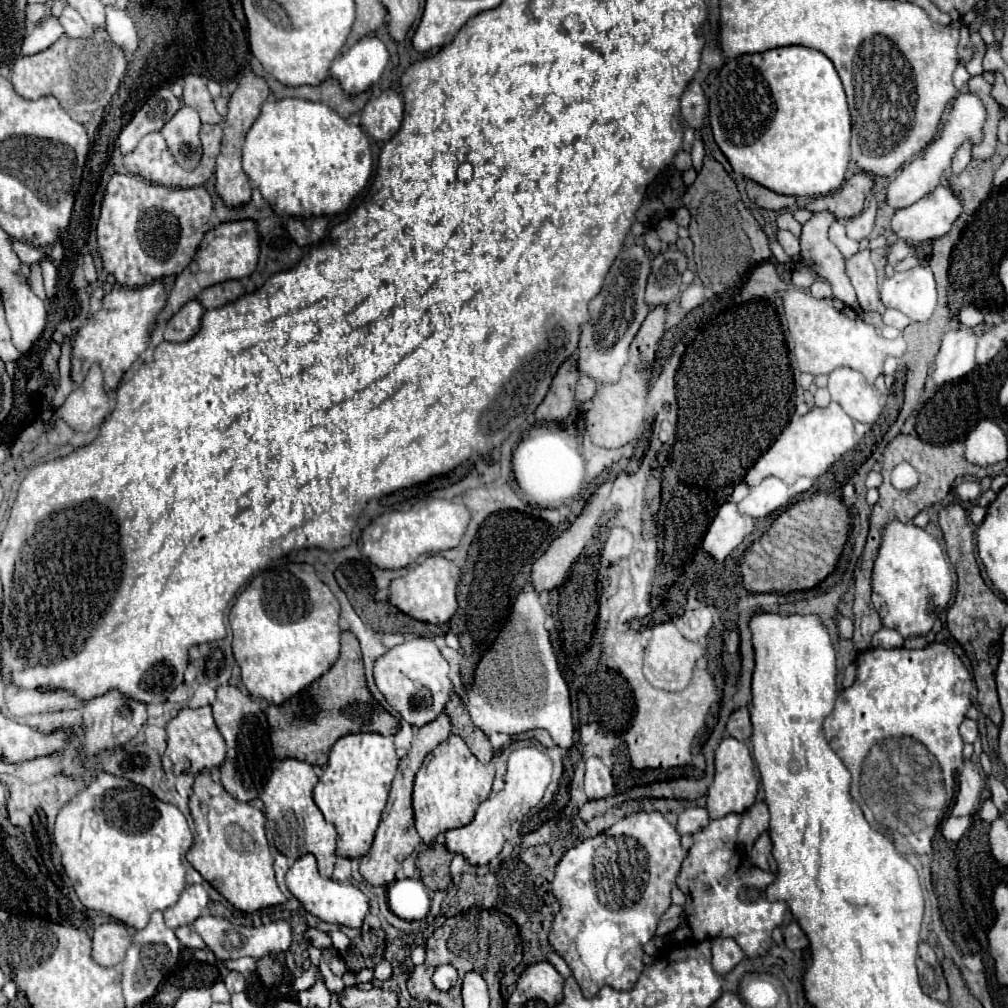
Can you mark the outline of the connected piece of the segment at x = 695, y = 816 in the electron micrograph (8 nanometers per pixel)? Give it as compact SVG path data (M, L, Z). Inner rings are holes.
M690 807L690 809L680 813L676 827L678 827L680 835L684 835L684 833L696 833L698 829L706 827L708 821L710 821L710 817L708 817L708 811L704 807Z

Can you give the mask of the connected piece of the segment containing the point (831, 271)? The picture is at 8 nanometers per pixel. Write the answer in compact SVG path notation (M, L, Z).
M818 211L806 225L802 225L802 257L820 277L824 277L832 285L832 293L836 299L852 305L856 301L856 293L846 275L846 265L840 251L828 241L828 225L834 219L834 213Z

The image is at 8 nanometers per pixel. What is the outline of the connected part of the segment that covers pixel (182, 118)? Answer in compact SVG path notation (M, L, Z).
M182 107L164 127L162 127L162 137L168 143L168 149L172 155L178 159L178 163L186 169L194 169L200 159L200 117L192 107Z

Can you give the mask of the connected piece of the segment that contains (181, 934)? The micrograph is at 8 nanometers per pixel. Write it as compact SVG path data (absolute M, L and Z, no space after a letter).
M178 927L176 929L176 937L180 939L182 945L186 945L190 949L204 949L204 951L208 949L206 943L204 943L204 939L192 927Z

